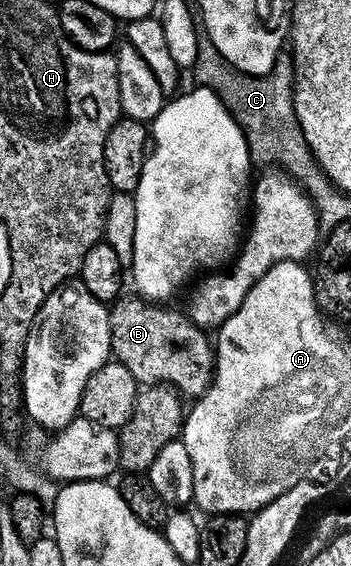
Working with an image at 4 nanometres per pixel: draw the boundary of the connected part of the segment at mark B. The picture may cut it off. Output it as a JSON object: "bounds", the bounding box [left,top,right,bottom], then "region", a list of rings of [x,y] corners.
{"bounds":[109,297,216,397],"region":[[[122,297],[109,308],[110,349],[115,360],[127,367],[138,385],[166,384],[183,396],[200,397],[214,380],[216,351],[205,330],[191,322],[189,314],[169,311],[166,305],[155,305],[141,297]]]}

